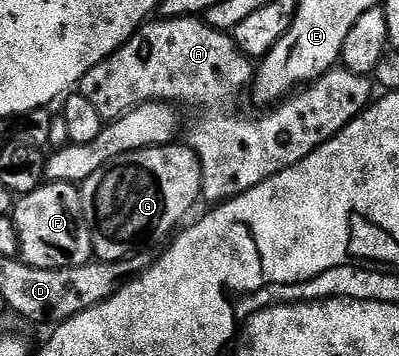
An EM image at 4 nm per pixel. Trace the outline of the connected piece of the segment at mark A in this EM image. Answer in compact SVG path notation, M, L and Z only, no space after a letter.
M197 16L153 21L146 21L115 53L88 70L81 77L79 92L91 100L91 105L99 111L101 121L105 124L121 118L128 110L142 106L145 102L186 106L189 109L187 145L201 161L201 193L209 204L220 204L230 198L237 198L280 170L299 164L299 160L311 156L311 152L336 136L348 122L354 122L374 101L374 83L366 75L334 68L319 75L292 96L278 101L274 110L265 110L261 115L240 114L237 111L237 97L244 92L248 82L250 85L254 81L255 66L249 55L237 46L232 33L216 30Z

